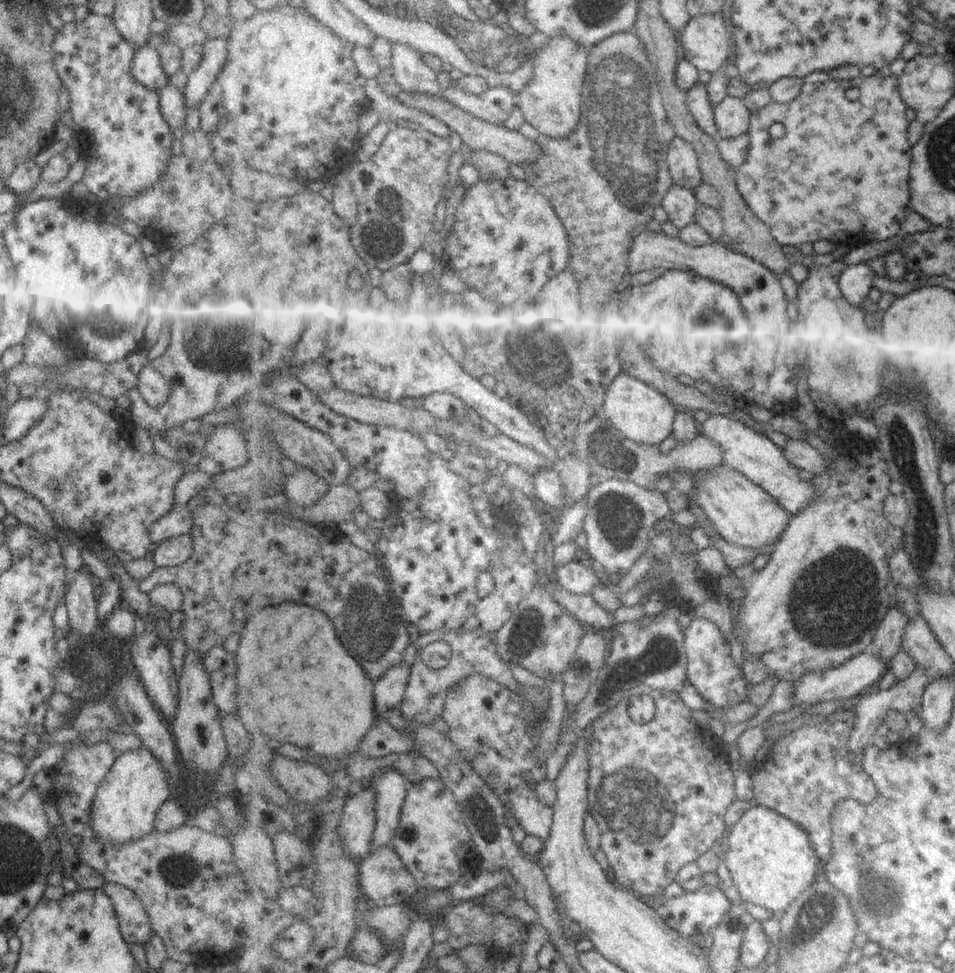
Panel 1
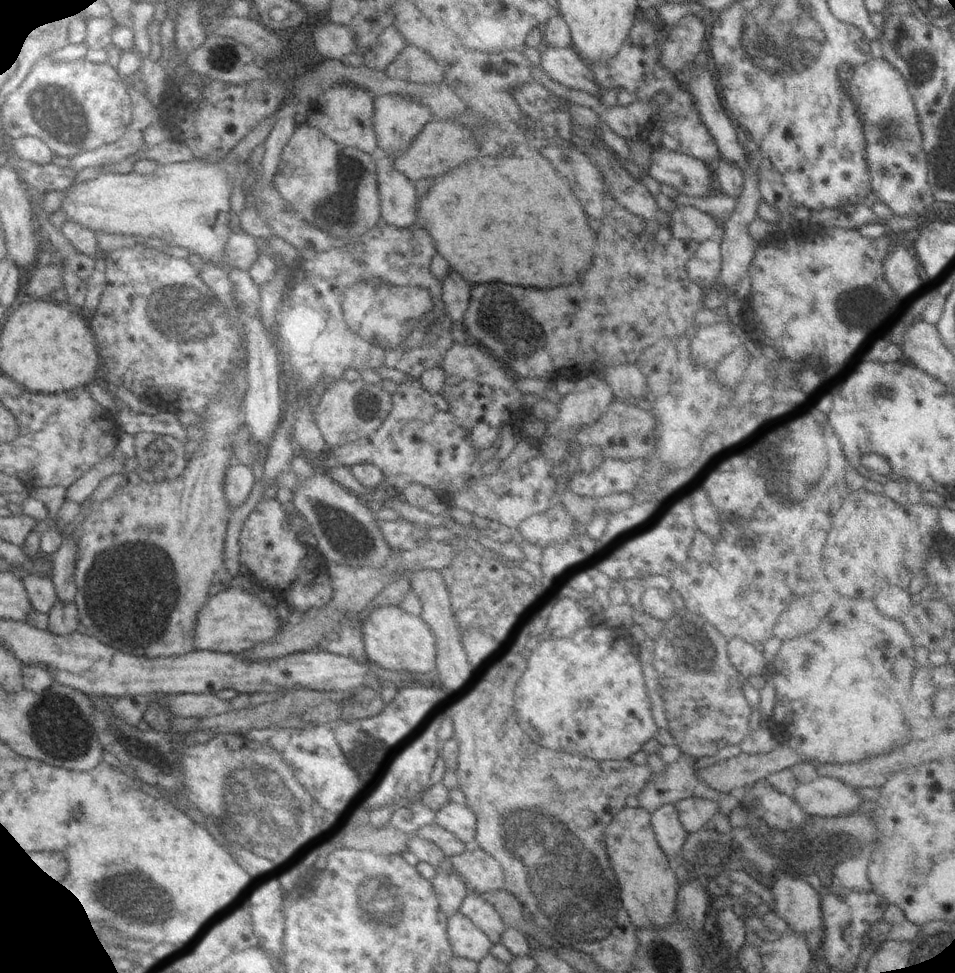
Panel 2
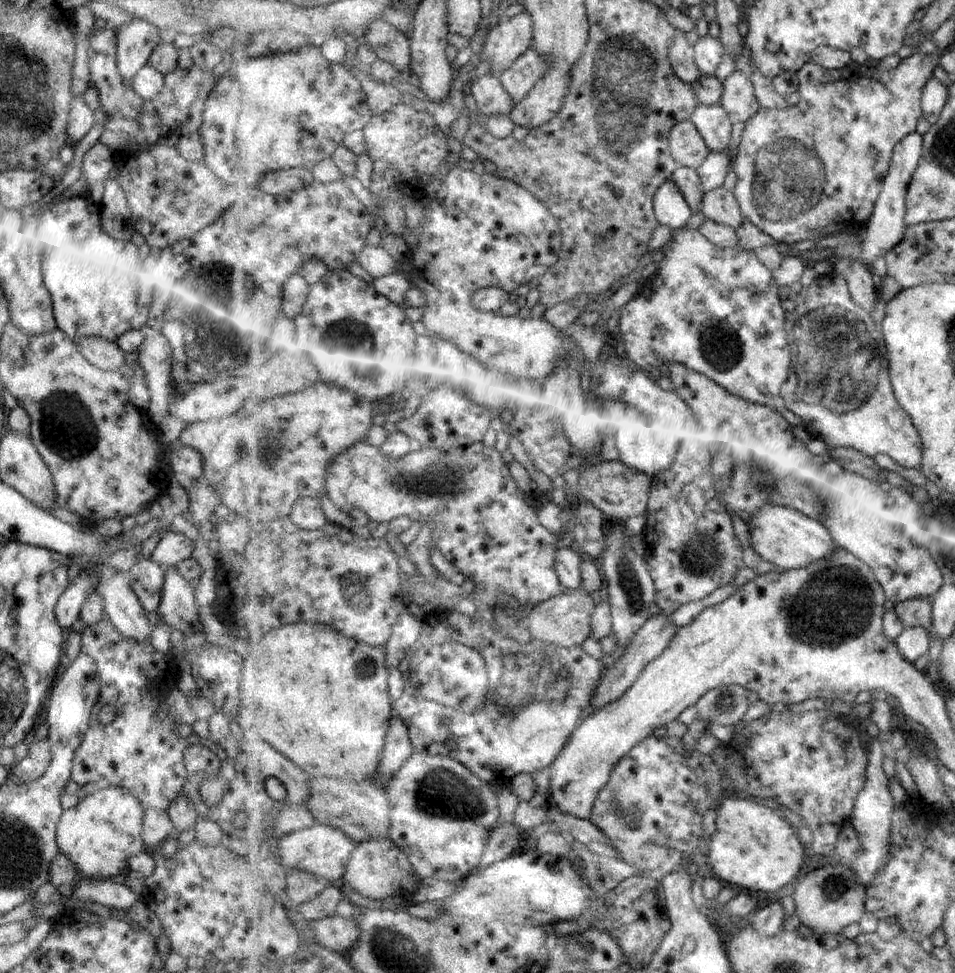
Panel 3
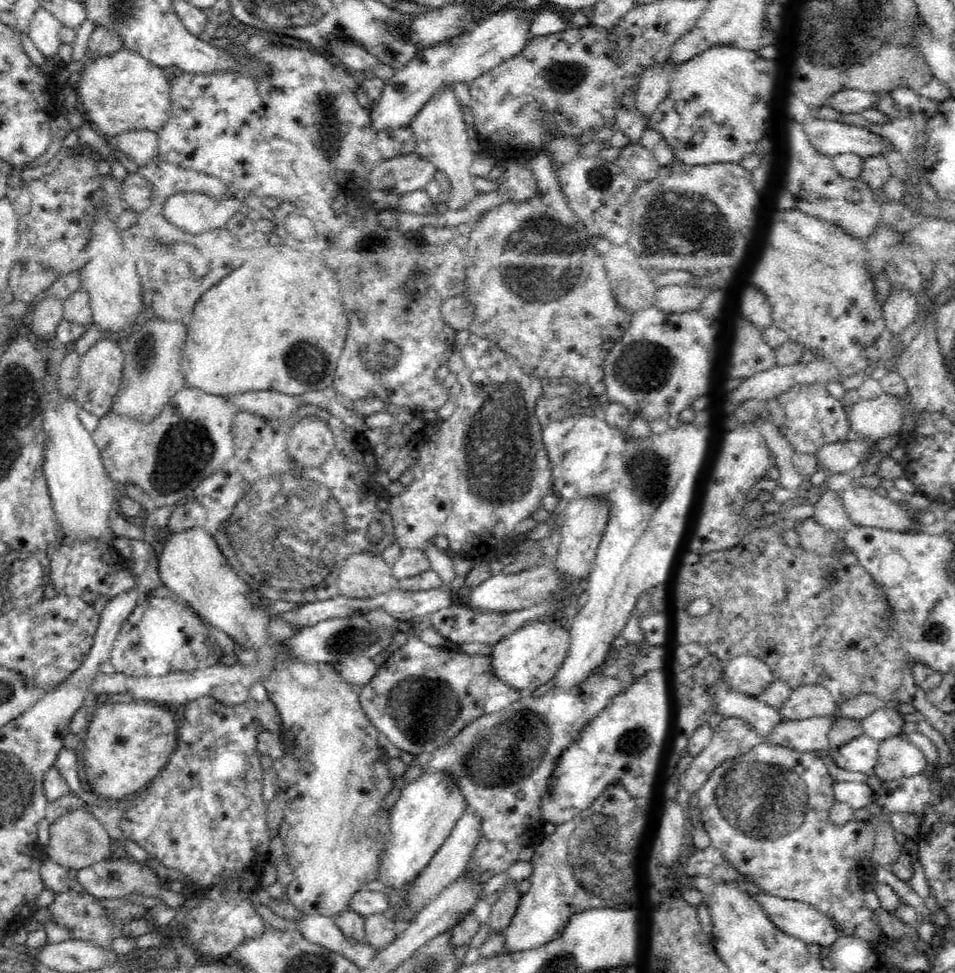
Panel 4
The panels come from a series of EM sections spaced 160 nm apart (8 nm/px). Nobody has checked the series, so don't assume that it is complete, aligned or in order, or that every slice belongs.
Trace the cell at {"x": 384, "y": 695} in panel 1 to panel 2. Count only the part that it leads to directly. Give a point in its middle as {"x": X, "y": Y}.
{"x": 454, "y": 290}

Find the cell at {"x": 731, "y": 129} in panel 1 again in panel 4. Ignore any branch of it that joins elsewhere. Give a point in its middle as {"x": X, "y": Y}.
{"x": 858, "y": 757}

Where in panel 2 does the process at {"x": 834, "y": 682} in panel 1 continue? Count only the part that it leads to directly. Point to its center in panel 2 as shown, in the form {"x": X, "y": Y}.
{"x": 61, "y": 562}

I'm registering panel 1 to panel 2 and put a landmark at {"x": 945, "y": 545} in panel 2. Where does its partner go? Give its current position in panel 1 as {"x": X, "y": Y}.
{"x": 117, "y": 161}

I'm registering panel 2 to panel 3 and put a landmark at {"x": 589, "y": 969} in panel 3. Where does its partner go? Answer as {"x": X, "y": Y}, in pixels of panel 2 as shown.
{"x": 120, "y": 153}

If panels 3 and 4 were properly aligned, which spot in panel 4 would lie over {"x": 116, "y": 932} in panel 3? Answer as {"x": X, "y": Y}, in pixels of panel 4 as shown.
{"x": 38, "y": 117}

